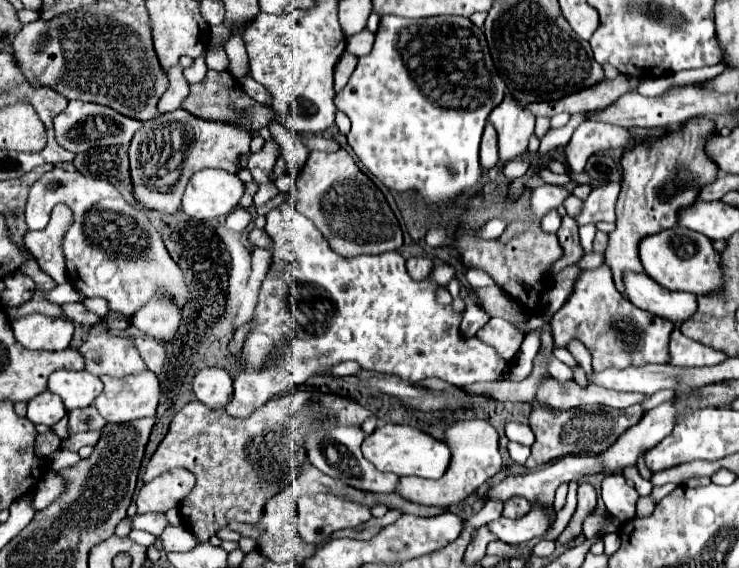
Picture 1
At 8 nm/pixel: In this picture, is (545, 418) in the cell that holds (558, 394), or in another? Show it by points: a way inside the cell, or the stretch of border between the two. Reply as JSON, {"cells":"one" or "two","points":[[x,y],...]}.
{"cells":"two","points":[[542,404],[544,404],[544,406],[548,406],[548,408],[558,410],[565,410],[570,408],[595,407],[626,409],[637,404]]}

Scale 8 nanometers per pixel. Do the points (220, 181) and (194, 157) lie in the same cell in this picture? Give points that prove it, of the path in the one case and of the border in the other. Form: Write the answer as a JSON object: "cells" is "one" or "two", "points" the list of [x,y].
{"cells":"two","points":[[180,210],[185,189],[195,173],[203,169],[213,168],[237,174]]}

